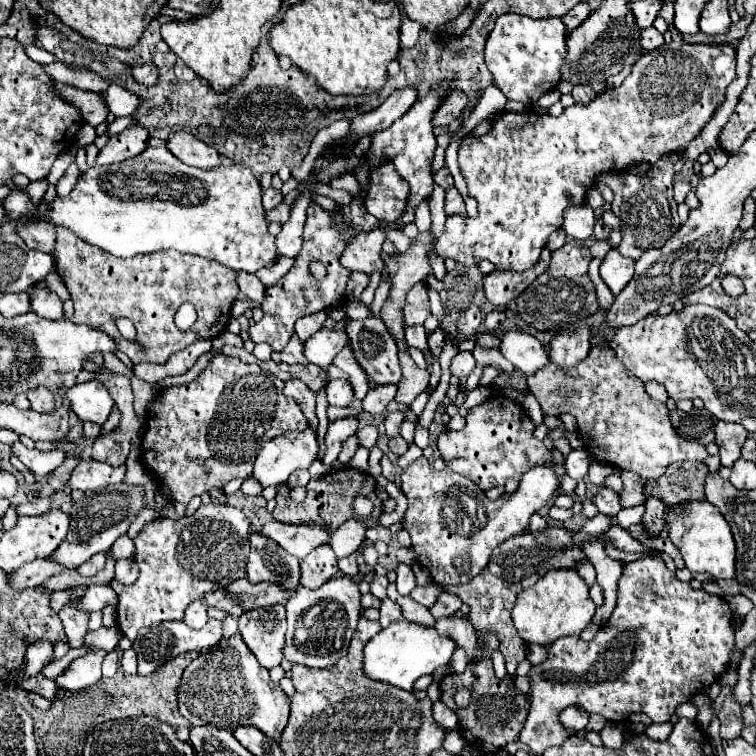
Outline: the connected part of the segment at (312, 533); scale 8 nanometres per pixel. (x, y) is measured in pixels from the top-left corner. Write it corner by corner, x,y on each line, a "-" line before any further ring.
279,521
265,523
261,533
279,543
289,555
295,555
297,559
303,559
315,547
329,543
333,535
327,527
321,525
287,525

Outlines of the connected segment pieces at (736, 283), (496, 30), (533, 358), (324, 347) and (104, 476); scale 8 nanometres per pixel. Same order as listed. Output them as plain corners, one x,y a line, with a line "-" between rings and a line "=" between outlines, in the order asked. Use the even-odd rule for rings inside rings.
727,273
723,279
721,279
721,285
723,285
723,289
725,292
734,298
739,297
745,291
742,281
739,281
735,275
731,275
731,273
=
505,13
495,21
485,45
485,63
507,99
533,105
543,93
557,87
563,55
567,53
565,33
567,27
559,17
531,19
519,13
=
521,331
501,333
499,351
507,361
511,361
523,373
537,371
539,367
549,363
545,347
533,335
521,333
=
347,319
335,321
333,329
321,329
315,335
311,335
305,341
305,355
309,359
309,363
315,363
319,367
327,367
333,363
335,355
349,345
349,337
347,337
=
81,461
69,481
65,485
69,485
71,489
95,489
95,487
103,487
103,485
113,485
113,483
121,483
125,477
125,465
121,467
111,467
107,463
97,463
97,461

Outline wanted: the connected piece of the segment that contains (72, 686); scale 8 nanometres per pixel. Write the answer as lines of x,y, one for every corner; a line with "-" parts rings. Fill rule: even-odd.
89,653
85,657
77,657
69,663
69,667
55,679
55,683
69,691
85,689
87,685
95,685
101,679
101,663
105,653

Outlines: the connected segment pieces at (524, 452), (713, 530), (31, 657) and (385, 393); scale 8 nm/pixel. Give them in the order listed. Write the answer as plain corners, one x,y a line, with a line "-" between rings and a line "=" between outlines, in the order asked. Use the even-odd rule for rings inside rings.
495,395
469,411
465,429
443,431
437,439
437,447
449,469
487,491
495,485
505,485
507,479
519,479
519,475
533,465
551,461
549,449
543,445
543,441
533,437
533,429
535,425
517,403
=
683,501
669,505
665,511
665,525
671,543
679,549
687,569
691,573
707,573
717,579
735,577
735,543
730,525
723,519
717,507
707,501
=
35,641
27,649
27,665
23,667
25,677
37,675
53,659
53,645
45,641
=
379,385
373,387
363,399
363,411
367,413
385,413
387,405
393,401
397,393
397,385

